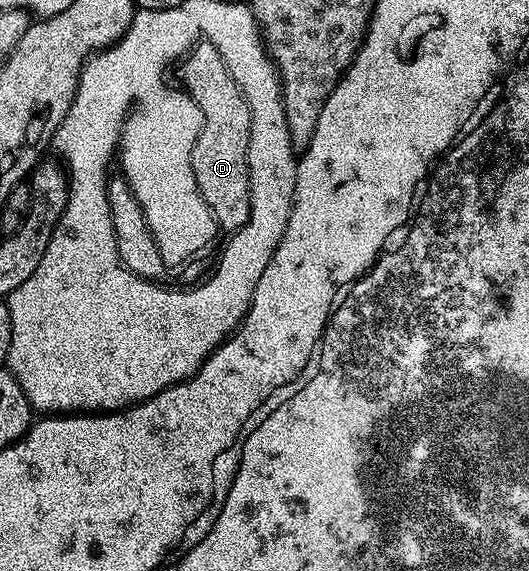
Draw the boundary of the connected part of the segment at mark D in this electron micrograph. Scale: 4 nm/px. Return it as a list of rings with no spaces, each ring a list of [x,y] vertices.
[[[204,41],[186,55],[180,64],[180,86],[188,91],[204,117],[203,128],[192,146],[192,169],[200,195],[213,215],[214,224],[225,233],[247,225],[251,213],[247,145],[251,133],[251,113],[241,87],[229,76],[215,45]]]

